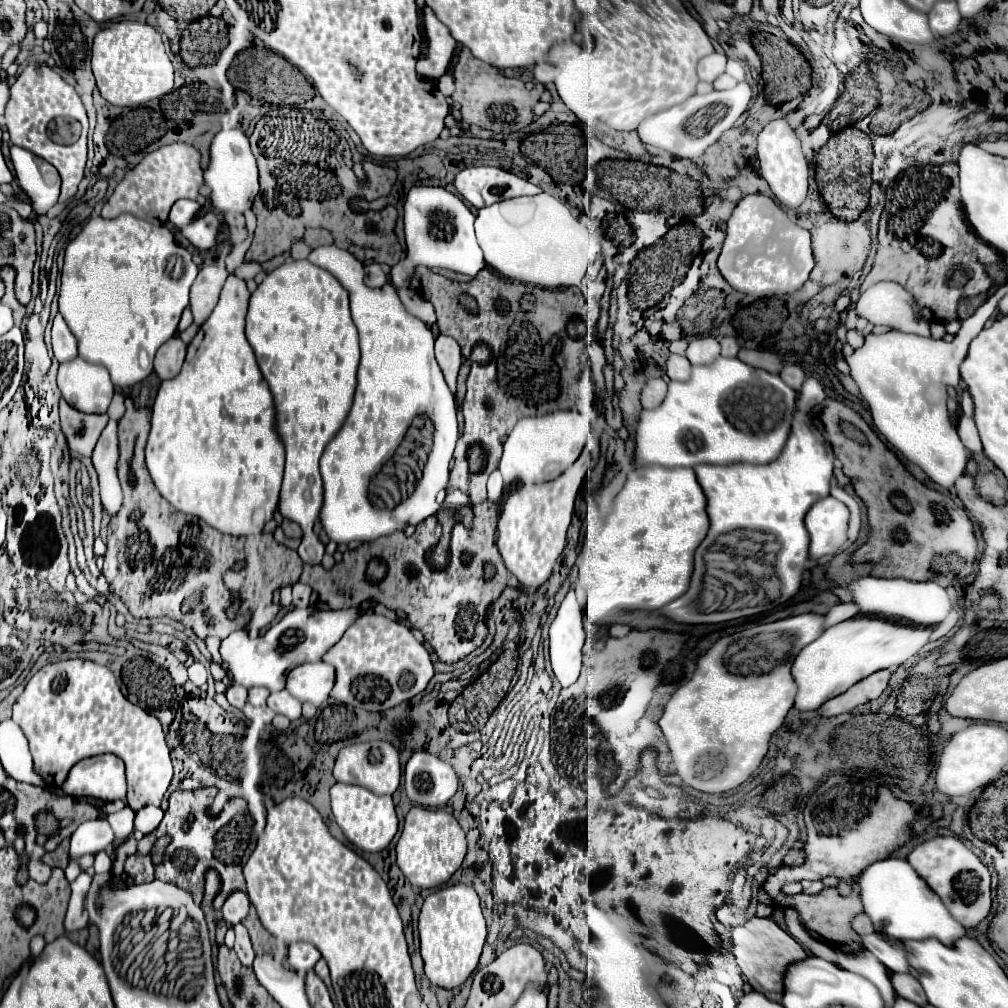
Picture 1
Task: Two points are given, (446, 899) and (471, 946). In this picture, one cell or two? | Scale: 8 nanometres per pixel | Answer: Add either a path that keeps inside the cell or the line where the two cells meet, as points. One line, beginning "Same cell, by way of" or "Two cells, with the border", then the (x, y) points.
Same cell, by way of (462, 934)

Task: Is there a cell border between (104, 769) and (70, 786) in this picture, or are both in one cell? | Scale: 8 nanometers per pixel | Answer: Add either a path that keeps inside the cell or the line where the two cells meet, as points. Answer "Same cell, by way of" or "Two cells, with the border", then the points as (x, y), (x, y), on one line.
Same cell, by way of (103, 778)

